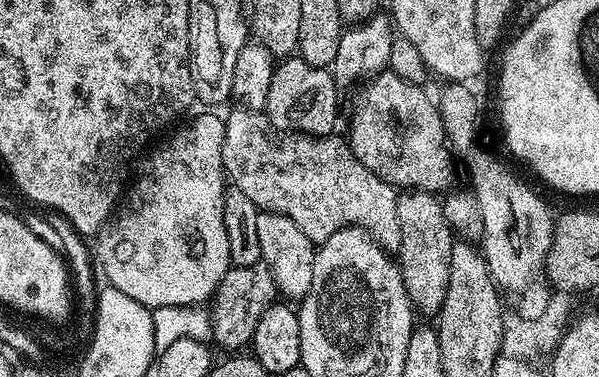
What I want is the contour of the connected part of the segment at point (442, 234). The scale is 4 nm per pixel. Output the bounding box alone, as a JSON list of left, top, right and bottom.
[396,189,454,314]

